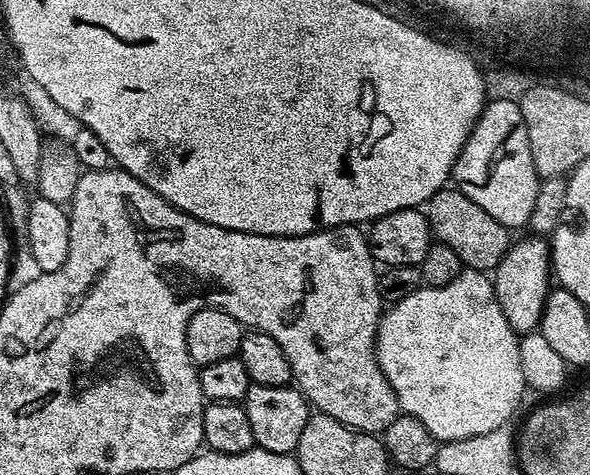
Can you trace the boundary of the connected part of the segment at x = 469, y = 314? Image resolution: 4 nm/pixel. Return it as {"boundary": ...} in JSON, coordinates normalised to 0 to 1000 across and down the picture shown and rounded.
{"boundary":[[[786,566],[781,568],[776,583],[769,583],[769,592],[763,592],[763,600],[710,604],[707,613],[695,617],[695,625],[681,625],[681,634],[663,640],[661,655],[664,655],[664,672],[658,659],[646,661],[644,667],[641,701],[637,703],[637,749],[654,802],[661,802],[661,811],[668,819],[671,842],[678,846],[678,861],[683,872],[700,874],[703,882],[715,886],[715,895],[722,895],[722,903],[729,903],[729,912],[746,933],[768,933],[790,920],[822,916],[863,888],[859,882],[873,869],[881,838],[886,836],[888,823],[892,825],[885,760],[881,758],[881,716],[878,699],[864,684],[864,676],[858,676],[858,659],[851,659],[841,632],[834,587],[822,573]]]}

